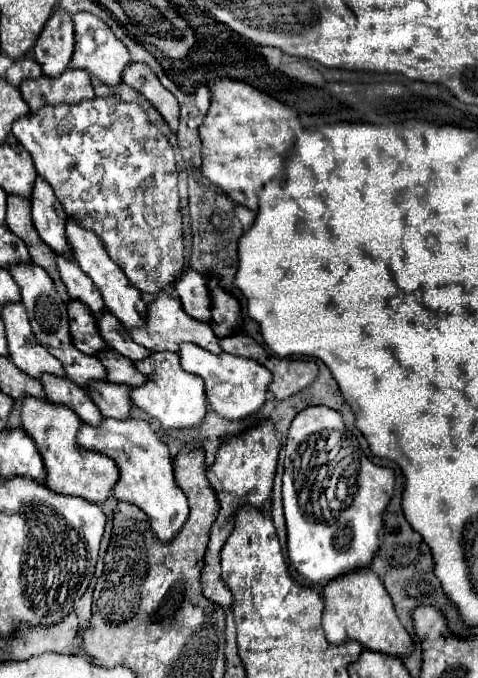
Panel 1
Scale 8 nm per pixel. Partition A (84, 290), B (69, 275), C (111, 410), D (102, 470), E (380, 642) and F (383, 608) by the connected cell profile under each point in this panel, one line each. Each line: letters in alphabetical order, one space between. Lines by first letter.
A B
C
D
E F

